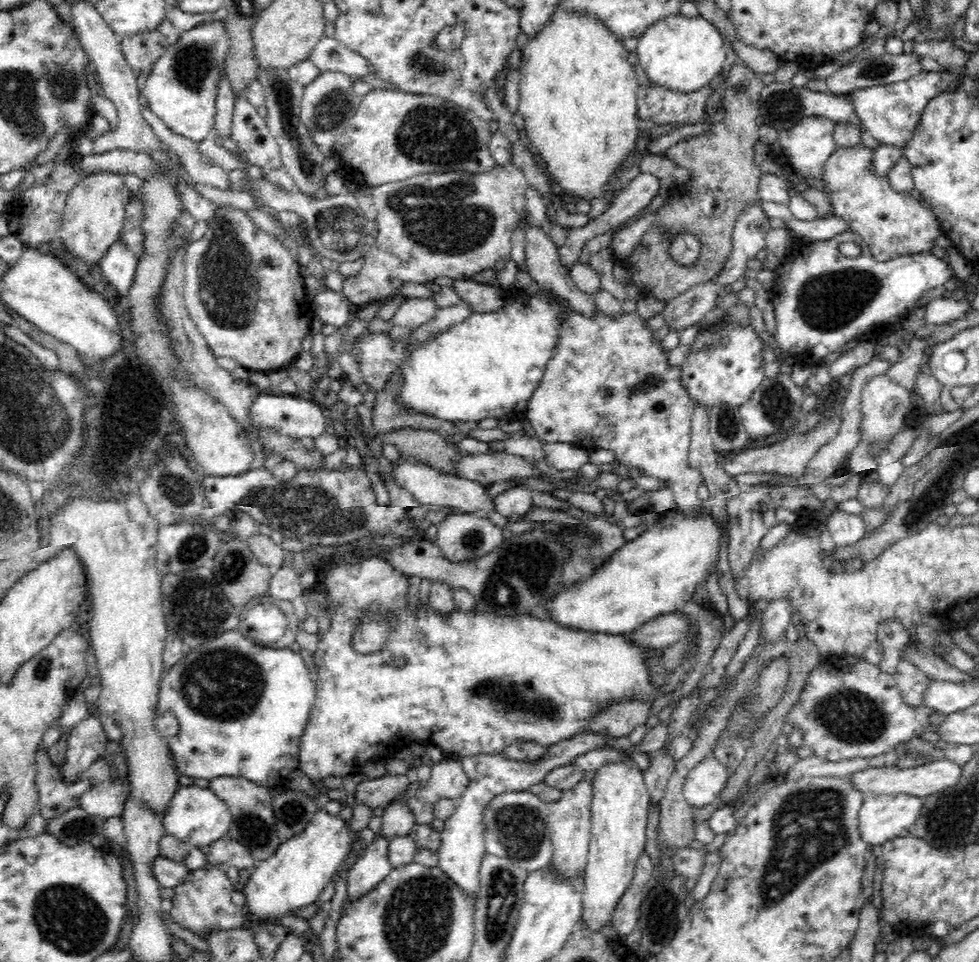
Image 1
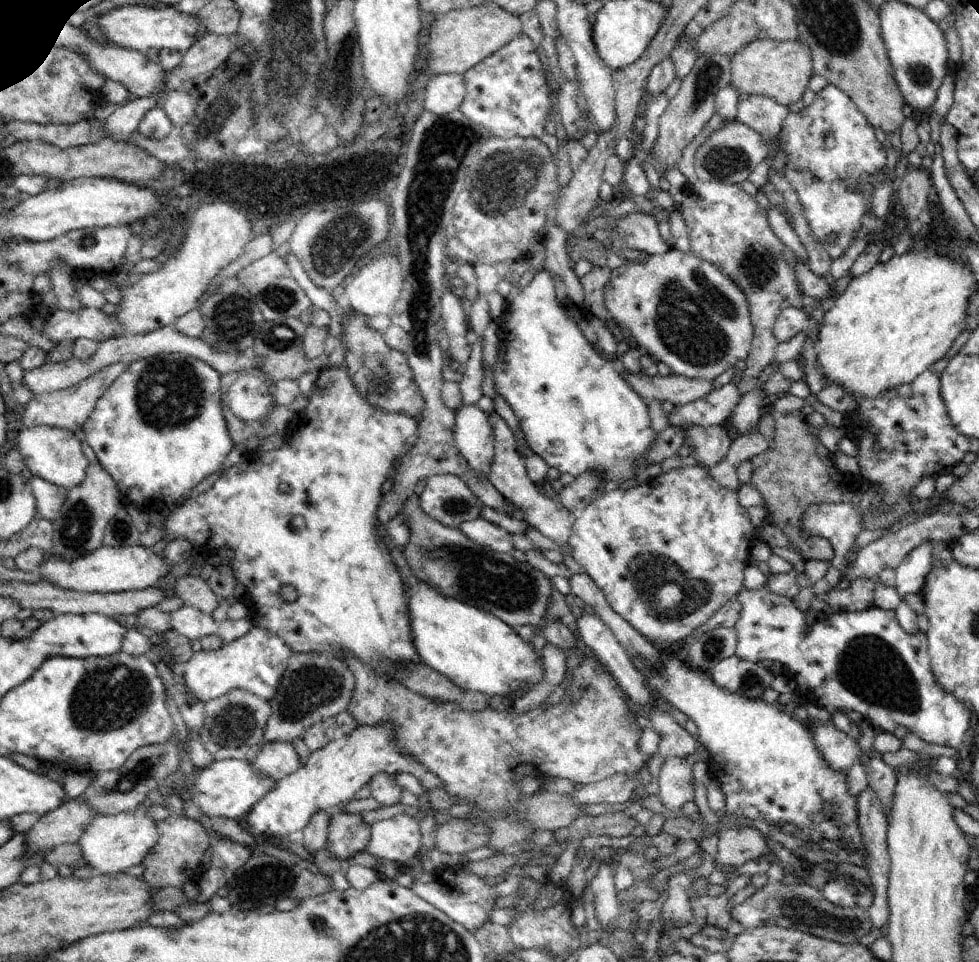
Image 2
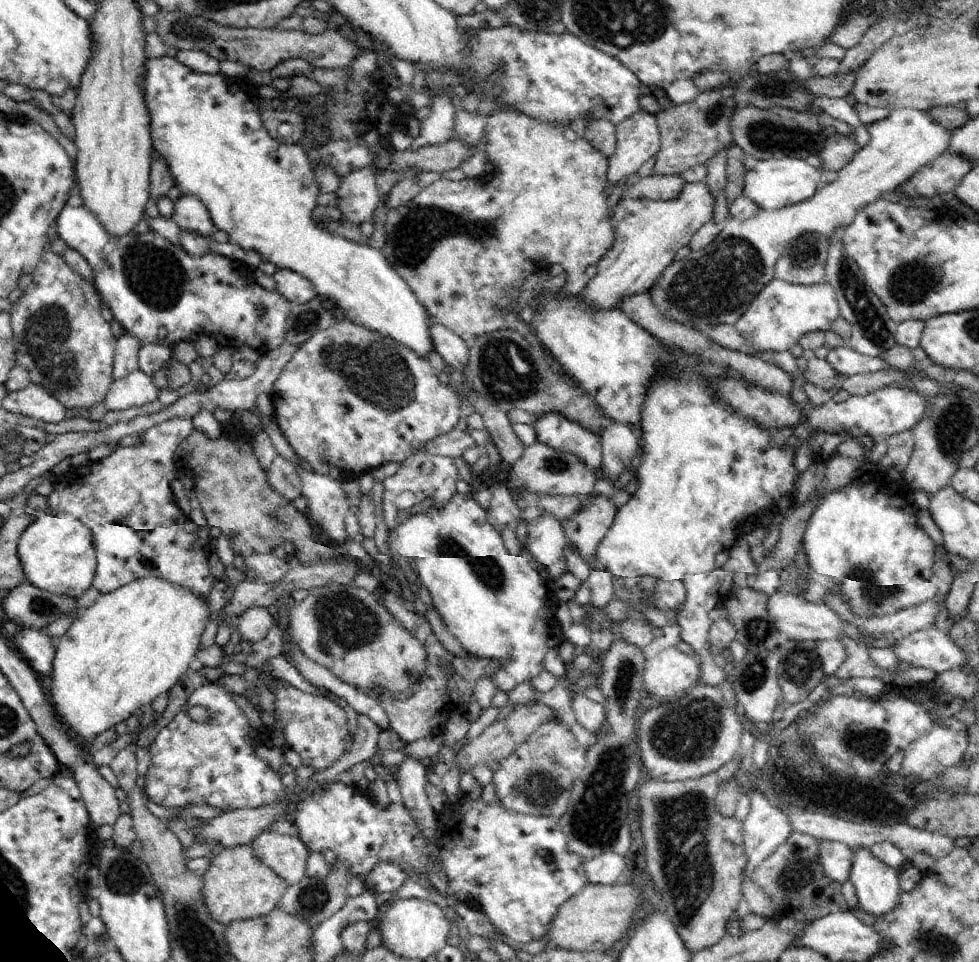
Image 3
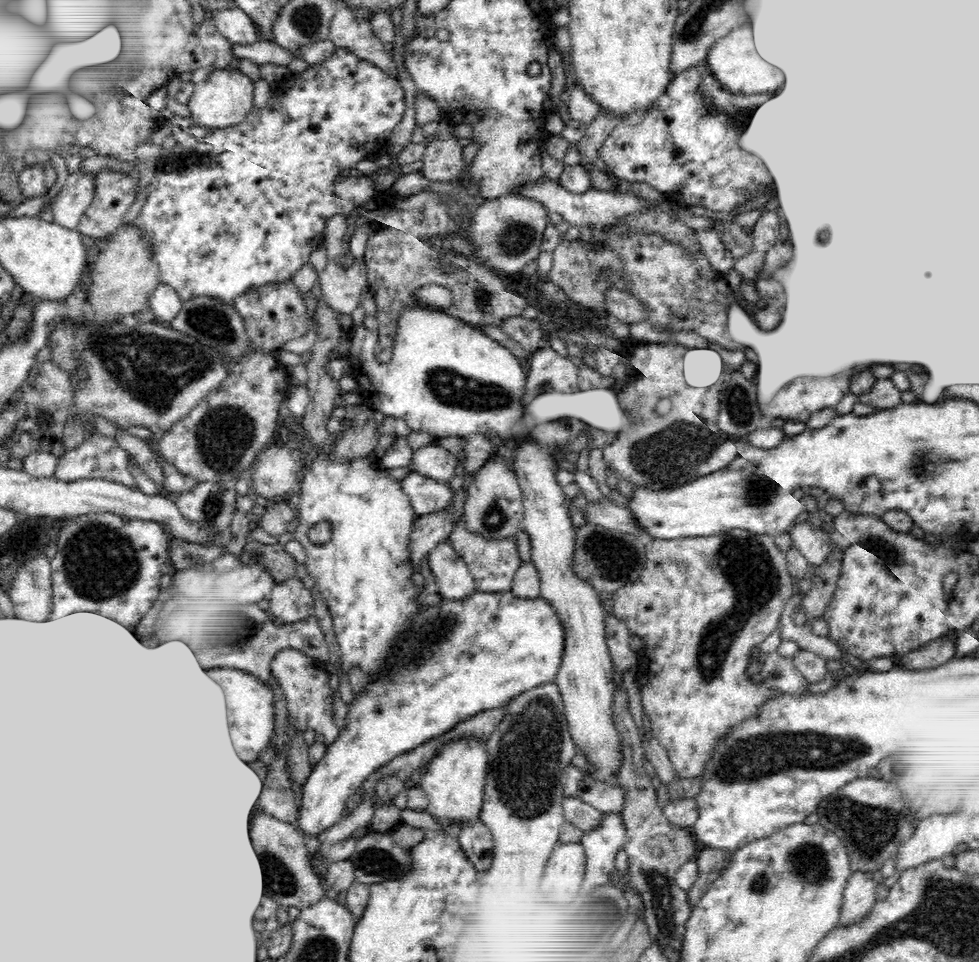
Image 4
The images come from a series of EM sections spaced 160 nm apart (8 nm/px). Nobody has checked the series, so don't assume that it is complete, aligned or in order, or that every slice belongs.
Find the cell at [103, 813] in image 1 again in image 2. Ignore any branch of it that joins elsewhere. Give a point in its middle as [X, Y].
[49, 377]

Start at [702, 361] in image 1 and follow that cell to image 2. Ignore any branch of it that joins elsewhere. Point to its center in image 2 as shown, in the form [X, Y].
[864, 661]

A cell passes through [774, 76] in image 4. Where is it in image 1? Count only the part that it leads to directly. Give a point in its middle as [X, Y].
[685, 54]

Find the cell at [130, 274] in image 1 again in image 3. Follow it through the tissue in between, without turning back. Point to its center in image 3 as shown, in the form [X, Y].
[608, 868]

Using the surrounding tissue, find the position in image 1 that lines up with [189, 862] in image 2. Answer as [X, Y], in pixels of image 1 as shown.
[601, 949]

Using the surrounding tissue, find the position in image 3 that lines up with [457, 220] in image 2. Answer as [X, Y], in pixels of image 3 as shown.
[584, 744]

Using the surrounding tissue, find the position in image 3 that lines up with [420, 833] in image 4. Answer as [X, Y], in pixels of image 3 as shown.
[827, 323]

